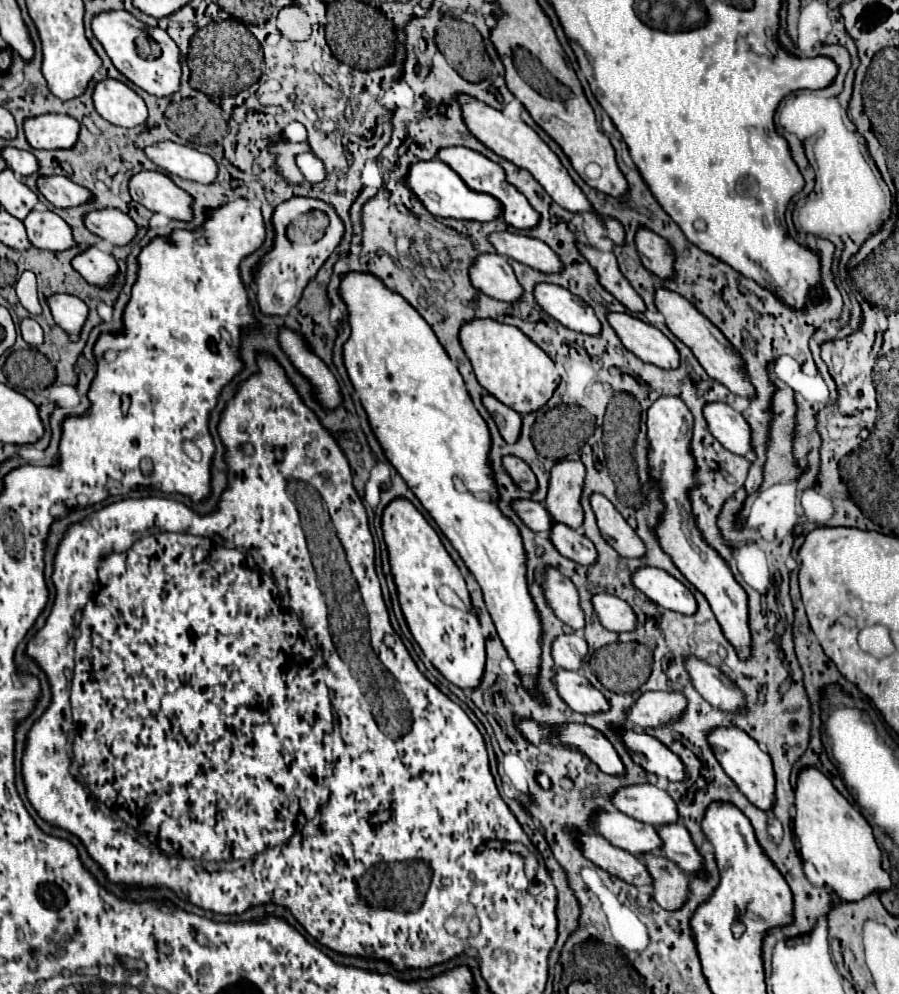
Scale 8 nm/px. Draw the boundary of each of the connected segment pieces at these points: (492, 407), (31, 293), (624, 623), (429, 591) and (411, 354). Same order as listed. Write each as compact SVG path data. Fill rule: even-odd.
M484 395L482 403L484 403L486 411L492 415L492 419L496 421L498 431L504 437L504 441L506 443L514 443L518 439L518 433L520 433L522 415L516 413L514 409L510 409L510 407L502 405L496 397L490 397L490 395Z
M24 271L18 277L14 287L16 287L20 303L28 309L28 313L38 315L40 313L40 301L38 301L38 293L36 293L36 275L32 271Z
M596 593L592 595L592 605L600 623L606 629L620 633L620 631L630 631L636 627L636 615L626 601L608 593Z
M404 497L392 499L382 513L382 533L388 547L390 571L396 583L400 609L408 623L408 629L422 653L430 663L454 685L470 691L478 685L484 671L484 635L480 623L470 615L470 595L462 573L444 549L434 527L424 519L424 515ZM438 587L452 587L464 603L464 609L448 607L438 597Z
M348 271L340 275L338 293L348 307L348 323L352 329L350 339L342 347L342 357L348 377L368 415L372 433L388 461L402 475L480 583L486 607L510 659L520 671L526 689L538 695L534 691L534 677L540 665L540 619L526 585L526 553L522 549L522 537L516 525L504 517L496 505L498 493L488 467L488 427L470 401L462 375L442 349L438 337L434 337L430 325L422 321L422 315L402 295L390 291L382 279L368 271Z

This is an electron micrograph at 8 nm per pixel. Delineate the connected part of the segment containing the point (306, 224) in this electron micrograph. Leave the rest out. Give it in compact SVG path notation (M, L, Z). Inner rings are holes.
M294 197L278 205L272 213L272 225L274 225L274 243L270 251L262 257L254 277L256 297L258 297L258 307L262 315L284 317L298 303L306 283L316 275L316 271L322 267L328 255L336 249L342 237L344 225L330 205L318 199L306 199L306 197ZM290 225L292 225L292 231L300 231L296 241L288 239Z

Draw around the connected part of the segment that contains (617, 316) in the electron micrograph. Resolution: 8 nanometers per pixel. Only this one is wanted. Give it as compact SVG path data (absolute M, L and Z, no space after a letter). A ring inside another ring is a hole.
M608 313L610 327L616 331L622 345L644 363L658 365L662 369L678 367L678 351L672 341L656 327L632 317L628 313Z

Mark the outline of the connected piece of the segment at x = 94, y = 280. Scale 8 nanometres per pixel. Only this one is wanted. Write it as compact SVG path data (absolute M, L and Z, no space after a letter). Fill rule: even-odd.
M96 245L86 247L72 259L72 267L92 285L108 287L112 277L116 275L118 267L110 253L100 251Z

